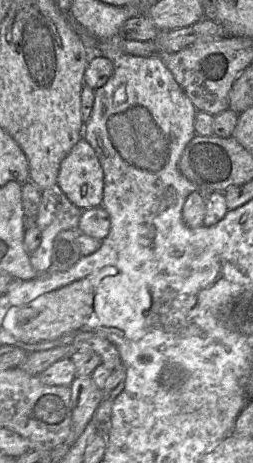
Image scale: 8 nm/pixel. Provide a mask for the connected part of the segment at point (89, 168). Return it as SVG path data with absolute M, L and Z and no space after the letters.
M81 138L61 162L57 185L80 210L99 207L104 174L95 150Z

